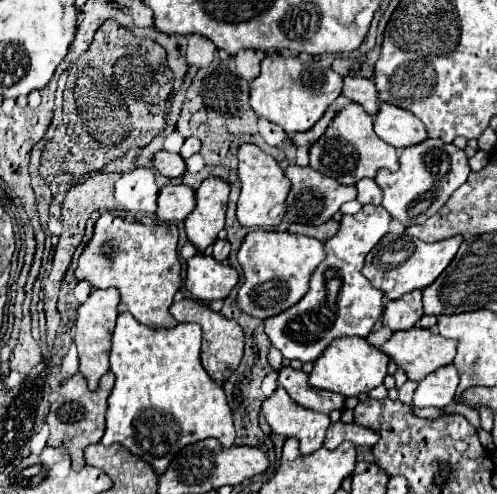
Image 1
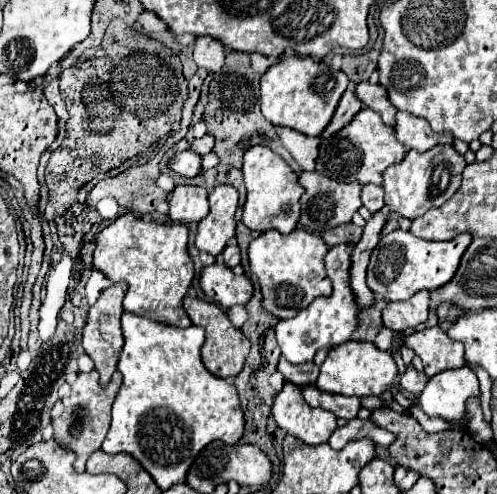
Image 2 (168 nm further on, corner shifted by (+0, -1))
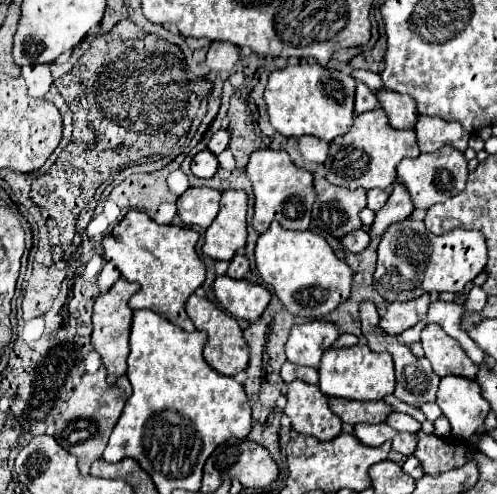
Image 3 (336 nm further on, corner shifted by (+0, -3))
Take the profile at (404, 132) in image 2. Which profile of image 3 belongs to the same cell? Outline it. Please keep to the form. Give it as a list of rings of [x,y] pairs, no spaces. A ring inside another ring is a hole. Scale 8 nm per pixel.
[[[419,116],[415,132],[421,152],[435,152],[445,144],[457,148],[459,152],[465,152],[471,136],[459,122],[445,122],[441,118],[431,116]]]

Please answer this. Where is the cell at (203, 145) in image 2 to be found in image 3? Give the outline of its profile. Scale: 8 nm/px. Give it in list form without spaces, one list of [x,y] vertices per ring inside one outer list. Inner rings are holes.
[[[219,130],[211,136],[209,140],[209,150],[215,152],[215,154],[221,154],[227,146],[229,146],[229,140],[231,140],[231,134],[227,130]]]

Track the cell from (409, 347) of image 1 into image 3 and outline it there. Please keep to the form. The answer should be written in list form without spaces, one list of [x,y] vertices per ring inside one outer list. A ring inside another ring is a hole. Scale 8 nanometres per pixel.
[[[429,324],[427,328],[423,328],[421,344],[425,350],[425,358],[433,364],[439,376],[455,374],[475,380],[479,366],[465,354],[455,338],[443,332],[443,328],[439,328],[437,324]]]

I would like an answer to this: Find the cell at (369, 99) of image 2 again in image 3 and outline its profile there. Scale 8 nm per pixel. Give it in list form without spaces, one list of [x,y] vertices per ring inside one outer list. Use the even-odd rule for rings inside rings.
[[[381,90],[377,92],[379,96],[379,104],[381,108],[387,112],[389,116],[389,124],[397,130],[405,130],[405,128],[413,128],[417,122],[417,102],[411,96],[403,96],[391,90]]]

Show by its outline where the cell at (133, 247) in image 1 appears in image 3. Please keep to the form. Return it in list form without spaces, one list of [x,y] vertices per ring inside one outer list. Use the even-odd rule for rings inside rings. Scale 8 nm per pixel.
[[[129,210],[111,234],[103,238],[105,260],[113,262],[125,280],[141,284],[141,290],[129,300],[133,310],[149,308],[187,332],[195,330],[185,312],[185,302],[205,282],[205,264],[195,252],[197,240],[199,232],[173,224],[161,226],[141,210]]]

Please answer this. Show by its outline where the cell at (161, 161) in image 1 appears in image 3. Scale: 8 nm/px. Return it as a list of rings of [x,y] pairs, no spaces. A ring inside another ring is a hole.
[[[203,150],[195,156],[193,164],[191,164],[191,172],[197,176],[197,178],[211,178],[219,168],[219,162],[217,162],[217,156],[209,150]]]

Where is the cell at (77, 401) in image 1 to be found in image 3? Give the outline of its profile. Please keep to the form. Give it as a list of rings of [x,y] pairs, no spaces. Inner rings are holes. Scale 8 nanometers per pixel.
[[[101,366],[95,374],[83,374],[81,384],[73,390],[73,396],[67,402],[67,410],[55,422],[55,440],[59,440],[59,444],[67,448],[67,452],[79,458],[79,472],[89,474],[91,464],[101,458],[111,436],[111,430],[117,424],[131,392],[133,388],[127,376],[121,376],[115,384],[107,384],[105,366]]]

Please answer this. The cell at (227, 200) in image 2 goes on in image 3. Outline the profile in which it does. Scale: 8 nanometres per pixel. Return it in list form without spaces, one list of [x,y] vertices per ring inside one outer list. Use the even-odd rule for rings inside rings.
[[[225,190],[221,210],[205,232],[203,252],[213,260],[231,260],[247,242],[247,194]]]

